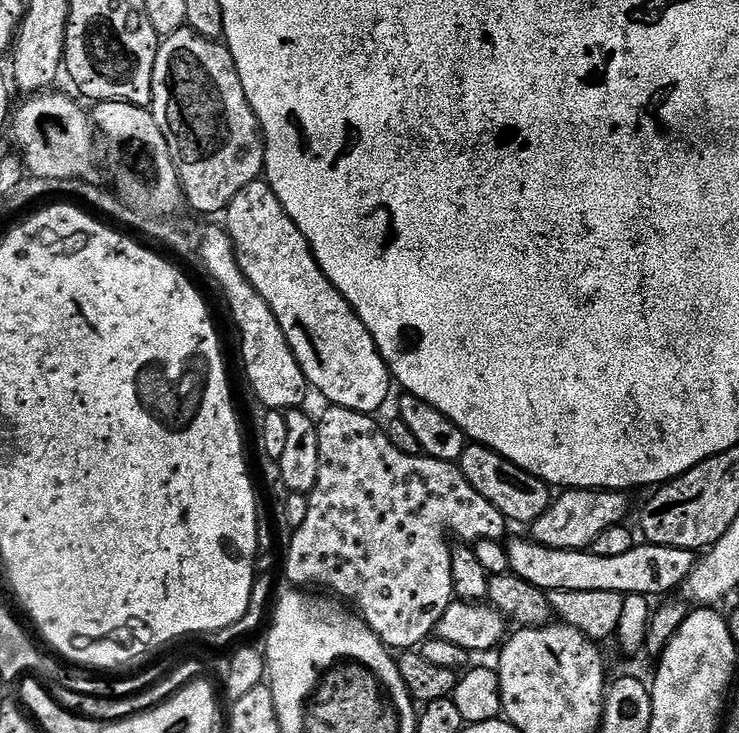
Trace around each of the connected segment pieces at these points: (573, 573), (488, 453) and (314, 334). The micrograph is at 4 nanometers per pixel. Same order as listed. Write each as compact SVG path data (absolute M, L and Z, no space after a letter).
M516 538L511 543L507 543L508 565L511 573L520 579L538 587L547 593L552 591L582 591L582 592L612 592L623 596L644 596L655 598L654 596L669 595L674 588L679 589L688 576L696 567L698 559L697 553L693 549L658 546L642 542L636 544L628 552L621 556L598 556L591 550L585 551L564 551L554 550L550 547L542 547L530 538Z
M469 443L458 467L470 486L474 486L474 490L478 490L478 494L482 494L482 498L486 498L486 502L490 502L513 525L531 526L552 505L554 492L549 485L534 474L514 466L505 456L498 455L485 444Z
M261 178L242 186L226 209L226 231L236 251L236 261L250 286L266 298L274 310L290 350L302 366L309 385L328 399L329 405L355 412L376 414L394 389L388 364L380 357L378 346L318 266L302 230L286 214L282 202Z

